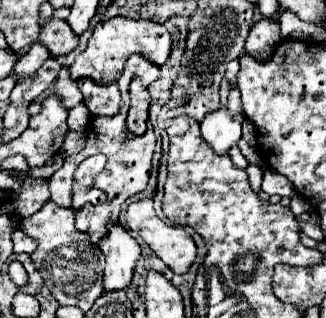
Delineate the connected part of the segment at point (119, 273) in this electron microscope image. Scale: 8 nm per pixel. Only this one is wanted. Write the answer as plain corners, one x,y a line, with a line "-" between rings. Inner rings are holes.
110,224
108,228
108,236
98,242
98,248
106,256
104,290
126,290
132,282
134,264
140,258
140,246
122,226

